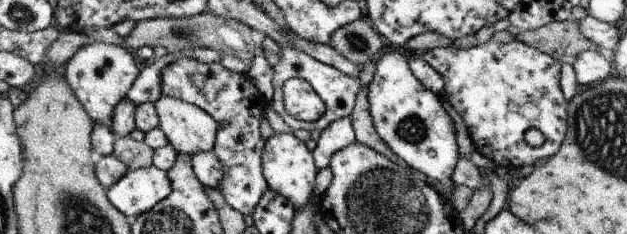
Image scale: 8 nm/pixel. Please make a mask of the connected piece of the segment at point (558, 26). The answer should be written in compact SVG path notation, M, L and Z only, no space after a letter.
M578 19L551 22L533 31L520 31L516 40L552 55L562 64L573 65L584 51L604 52L604 48L583 35L580 23Z

